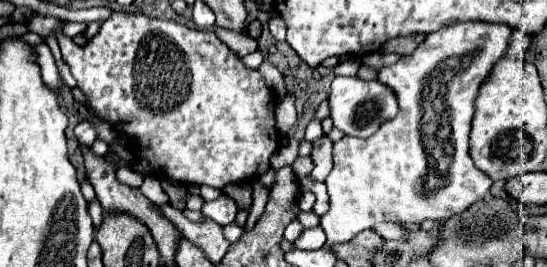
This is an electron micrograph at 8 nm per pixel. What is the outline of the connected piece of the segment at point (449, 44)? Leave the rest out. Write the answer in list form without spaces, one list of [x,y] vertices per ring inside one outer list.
[[[459,22],[429,34],[413,54],[399,58],[389,68],[381,68],[377,80],[395,92],[399,112],[395,118],[383,122],[369,138],[341,138],[333,144],[335,166],[325,182],[331,208],[321,216],[327,246],[349,242],[361,230],[373,228],[379,222],[421,224],[423,220],[447,220],[465,212],[489,192],[491,180],[469,156],[469,132],[479,86],[507,50],[509,36],[511,28],[503,24]]]

